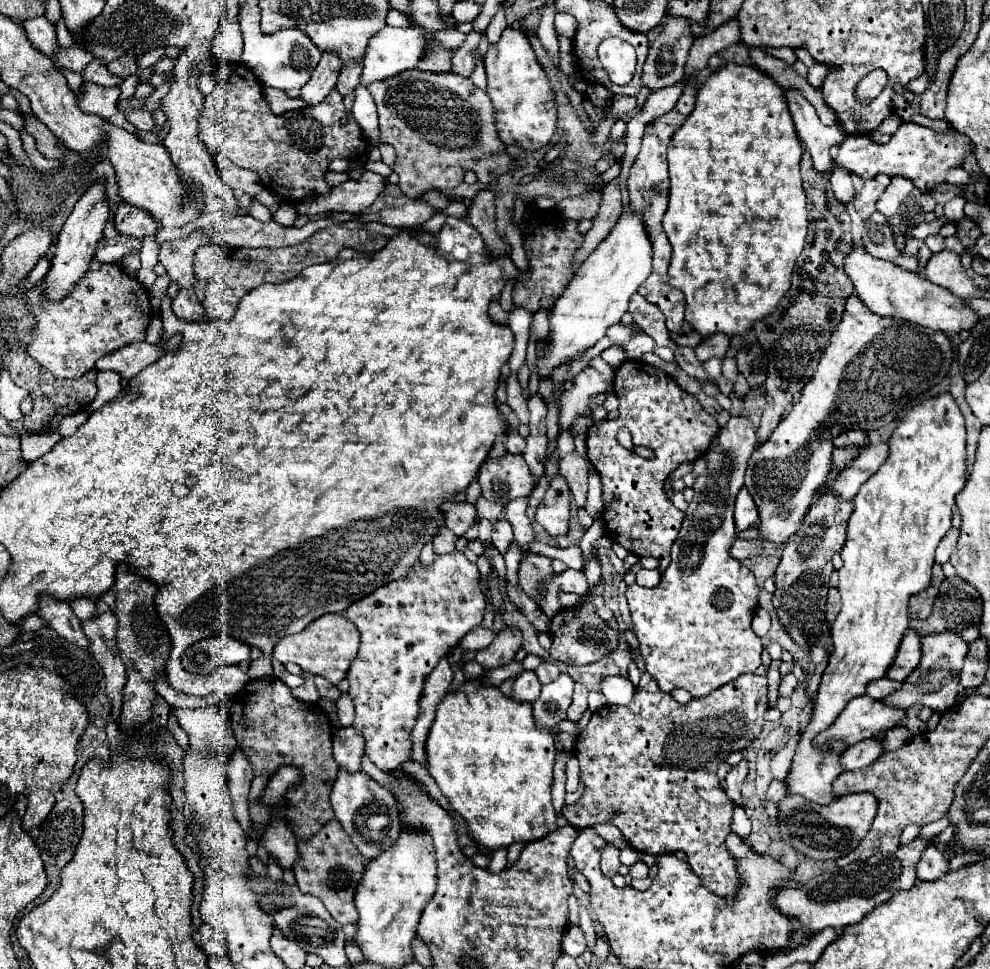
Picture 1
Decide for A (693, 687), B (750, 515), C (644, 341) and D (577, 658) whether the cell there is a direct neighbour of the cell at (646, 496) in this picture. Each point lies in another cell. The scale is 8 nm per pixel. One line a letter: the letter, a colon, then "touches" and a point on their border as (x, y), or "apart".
A: touches (673, 543)
B: apart
C: touches (633, 360)
D: apart

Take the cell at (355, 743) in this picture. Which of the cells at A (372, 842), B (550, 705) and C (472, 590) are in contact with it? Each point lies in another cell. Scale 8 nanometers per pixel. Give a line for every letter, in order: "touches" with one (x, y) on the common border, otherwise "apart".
A: touches (347, 769)
B: apart
C: touches (361, 735)

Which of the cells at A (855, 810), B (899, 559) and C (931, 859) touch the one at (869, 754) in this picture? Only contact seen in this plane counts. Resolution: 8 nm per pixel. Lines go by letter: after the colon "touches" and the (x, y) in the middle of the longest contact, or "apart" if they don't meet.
A: apart
B: touches (841, 760)
C: apart

